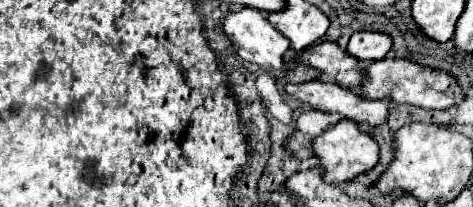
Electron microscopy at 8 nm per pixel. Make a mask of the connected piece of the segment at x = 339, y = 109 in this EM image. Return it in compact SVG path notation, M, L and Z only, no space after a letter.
M308 81L298 85L284 85L288 97L298 99L302 103L312 105L322 113L340 113L350 121L360 125L380 125L388 115L390 101L364 101L354 91L342 89L336 83L322 83L322 81Z

